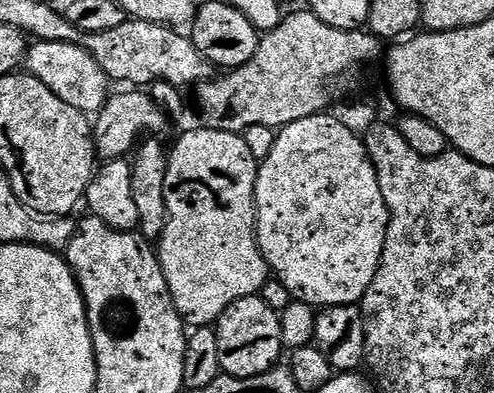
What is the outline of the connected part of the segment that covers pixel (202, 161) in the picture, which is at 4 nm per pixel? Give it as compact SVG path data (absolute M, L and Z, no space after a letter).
M207 127L192 129L189 133L184 133L176 141L176 146L171 146L168 154L168 166L166 167L166 227L158 242L158 256L160 266L164 272L164 278L168 284L168 294L172 296L174 307L178 315L188 327L212 327L217 319L238 299L255 297L260 292L260 288L270 280L270 270L262 251L256 242L256 170L258 162L254 159L254 154L250 152L250 147L246 147L246 139L238 133L227 133Z

